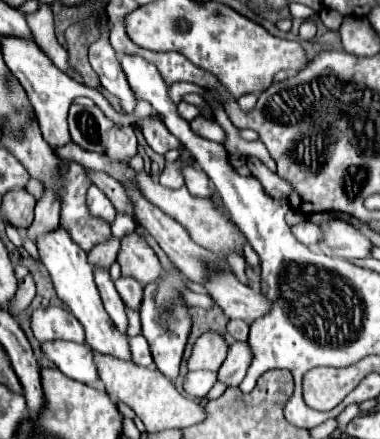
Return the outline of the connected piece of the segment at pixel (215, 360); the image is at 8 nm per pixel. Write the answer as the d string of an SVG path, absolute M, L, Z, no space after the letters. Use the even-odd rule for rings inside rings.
M205 332L193 346L189 358L189 370L213 370L217 372L225 362L229 342L219 332Z

